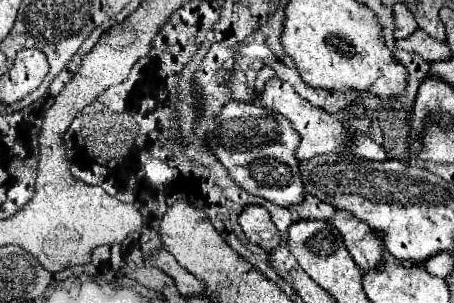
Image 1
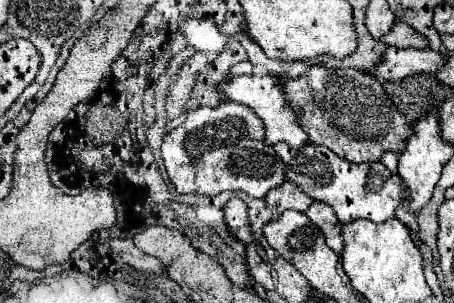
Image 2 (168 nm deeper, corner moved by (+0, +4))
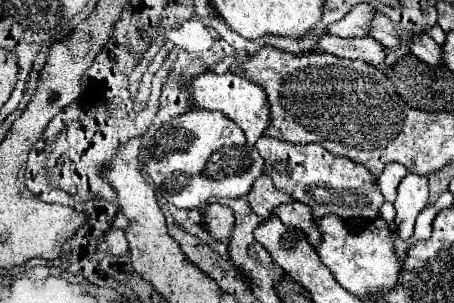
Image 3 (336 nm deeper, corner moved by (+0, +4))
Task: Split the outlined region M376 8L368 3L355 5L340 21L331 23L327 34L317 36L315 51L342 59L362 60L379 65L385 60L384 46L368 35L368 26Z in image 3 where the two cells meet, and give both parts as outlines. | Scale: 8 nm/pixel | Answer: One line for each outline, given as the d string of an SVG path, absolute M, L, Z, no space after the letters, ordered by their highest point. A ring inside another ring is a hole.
M368 3L355 5L343 19L328 26L327 35L341 38L365 37L368 35L368 26L374 14L376 14L376 8Z
M327 34L317 36L315 51L342 59L362 60L375 66L385 61L384 46L370 35L356 38L341 38Z

